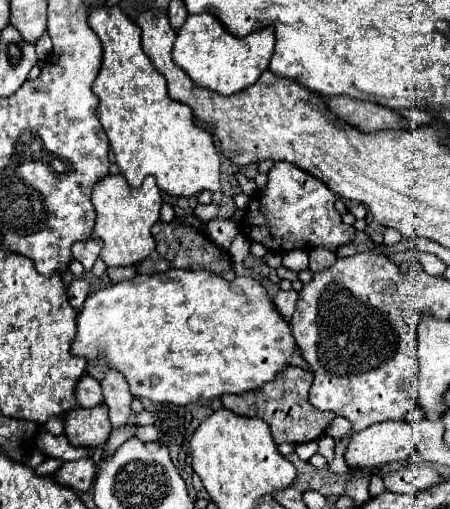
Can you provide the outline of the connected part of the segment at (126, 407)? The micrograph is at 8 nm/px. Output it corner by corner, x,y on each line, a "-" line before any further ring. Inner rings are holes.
112,371
112,373
106,373
106,377
104,377
104,381
100,381
100,385
104,389
104,403
110,409
112,425
124,427
128,423
128,417
132,415
130,403
134,399
130,395
126,379
120,373

